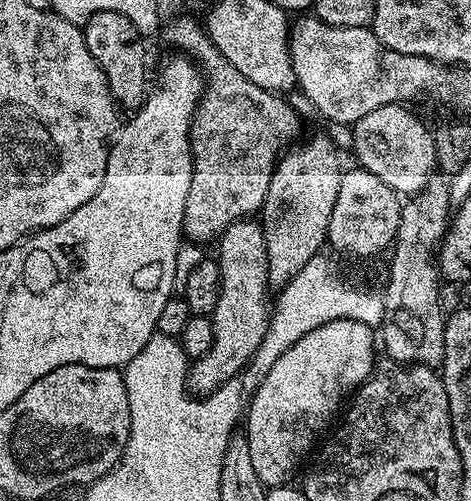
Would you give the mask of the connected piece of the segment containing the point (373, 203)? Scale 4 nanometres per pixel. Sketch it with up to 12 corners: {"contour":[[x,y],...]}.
{"contour":[[344,170],[327,243],[367,259],[394,244],[401,196]]}

